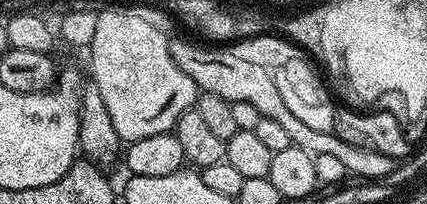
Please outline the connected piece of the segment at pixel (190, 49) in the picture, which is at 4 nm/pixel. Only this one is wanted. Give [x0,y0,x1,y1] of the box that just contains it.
[168,35,394,182]

